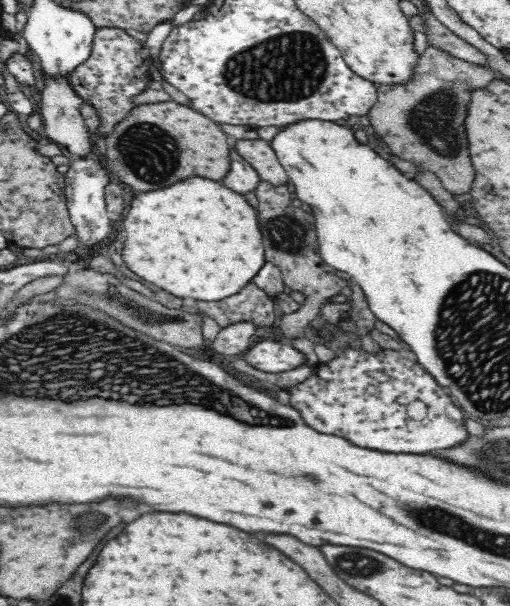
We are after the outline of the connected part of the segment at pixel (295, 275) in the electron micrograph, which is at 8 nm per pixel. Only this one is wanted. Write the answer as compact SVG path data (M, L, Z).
M261 180L261 184L255 188L255 194L259 200L257 216L259 216L261 234L263 234L267 262L275 264L281 270L285 286L289 286L291 290L303 292L307 296L307 302L301 304L301 310L297 314L291 314L291 316L285 314L281 318L281 332L283 332L281 342L291 344L291 340L303 336L305 328L309 326L311 320L317 318L315 314L319 314L323 304L329 304L329 298L341 294L341 290L349 286L349 282L343 278L335 278L337 270L327 266L325 260L321 258L319 238L315 230L315 216L311 214L311 208L307 208L307 204L303 204L295 194L289 192L287 184L275 186Z

